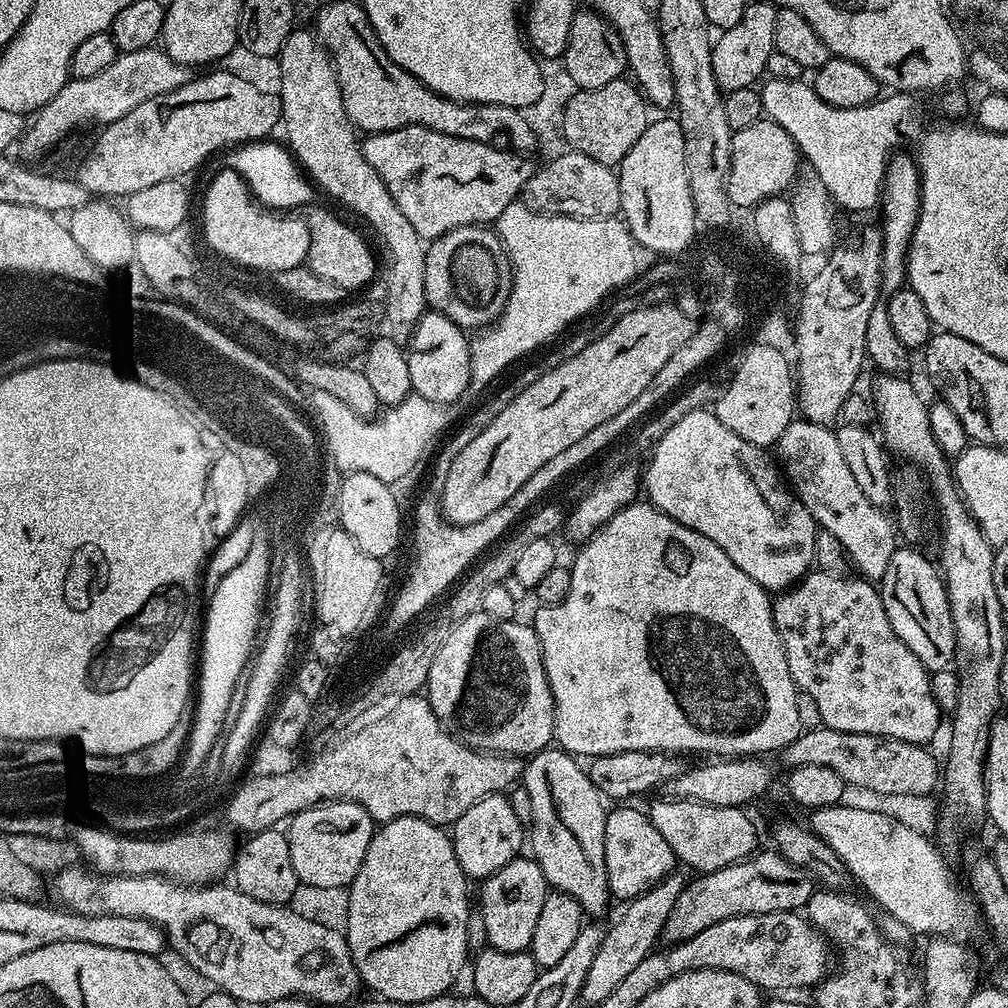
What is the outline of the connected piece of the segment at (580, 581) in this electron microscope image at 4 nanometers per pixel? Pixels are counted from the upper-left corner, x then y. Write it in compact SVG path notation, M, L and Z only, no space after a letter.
M633 502L626 508L621 508L619 512L614 514L614 518L610 518L605 524L597 530L587 542L579 545L580 553L576 556L576 561L570 564L572 577L570 578L569 593L561 604L549 604L547 606L537 607L536 620L534 619L534 627L536 637L540 643L542 650L542 662L546 670L546 678L548 685L552 691L554 698L554 706L556 707L556 735L555 743L564 751L572 753L577 758L591 758L593 756L605 756L606 754L618 754L619 752L629 752L630 750L642 750L643 752L670 752L673 754L685 754L684 752L716 752L717 757L732 758L737 754L768 754L764 752L779 753L790 742L794 742L799 738L802 731L800 725L800 704L796 701L798 697L798 689L794 678L790 674L790 666L786 662L786 650L782 638L778 638L778 630L774 626L774 618L772 617L772 600L769 593L758 582L754 582L754 578L750 578L750 574L745 572L728 557L728 555L718 547L714 542L710 542L710 538L706 538L702 534L698 534L692 528L682 526L674 518L670 518L665 512L655 508L651 502Z

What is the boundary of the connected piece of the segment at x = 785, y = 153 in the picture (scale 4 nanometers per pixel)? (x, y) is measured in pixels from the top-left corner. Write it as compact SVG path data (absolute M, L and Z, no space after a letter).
M762 118L732 134L732 157L728 171L728 203L737 209L752 210L771 196L787 193L798 175L796 143L773 120Z

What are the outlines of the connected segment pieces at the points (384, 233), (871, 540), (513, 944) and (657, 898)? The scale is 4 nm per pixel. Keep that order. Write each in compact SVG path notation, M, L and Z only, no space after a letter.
M293 29L276 63L280 82L276 92L280 97L281 121L283 128L286 128L287 147L320 190L322 188L358 215L365 216L372 223L373 230L384 239L392 255L392 265L388 268L388 289L382 297L384 320L388 324L392 323L390 332L396 343L407 345L412 329L424 315L428 302L424 289L428 253L426 242L418 230L410 226L406 214L398 210L386 184L374 166L367 162L357 129L346 114L332 58L315 33L309 29Z
M803 418L793 419L782 432L776 451L787 481L803 505L810 510L817 525L838 538L838 542L846 547L853 565L857 570L859 568L863 577L870 580L883 579L898 547L898 536L889 515L883 509L873 506L859 489L839 449L835 431L827 425L810 423Z
M531 858L514 859L502 866L502 870L487 877L479 888L478 909L483 921L486 922L487 947L497 948L503 952L529 951L534 938L534 926L538 926L538 914L542 914L542 906L550 891L536 861Z
M669 874L653 886L649 892L642 893L635 900L627 901L624 913L616 920L613 928L609 927L604 935L602 946L598 948L598 954L594 956L594 962L590 962L590 970L586 974L586 980L580 990L583 1003L594 1006L602 1002L646 958L649 952L657 947L656 939L661 939L666 918L670 918L670 910L674 910L674 902L678 894L682 894L686 880L685 877Z

